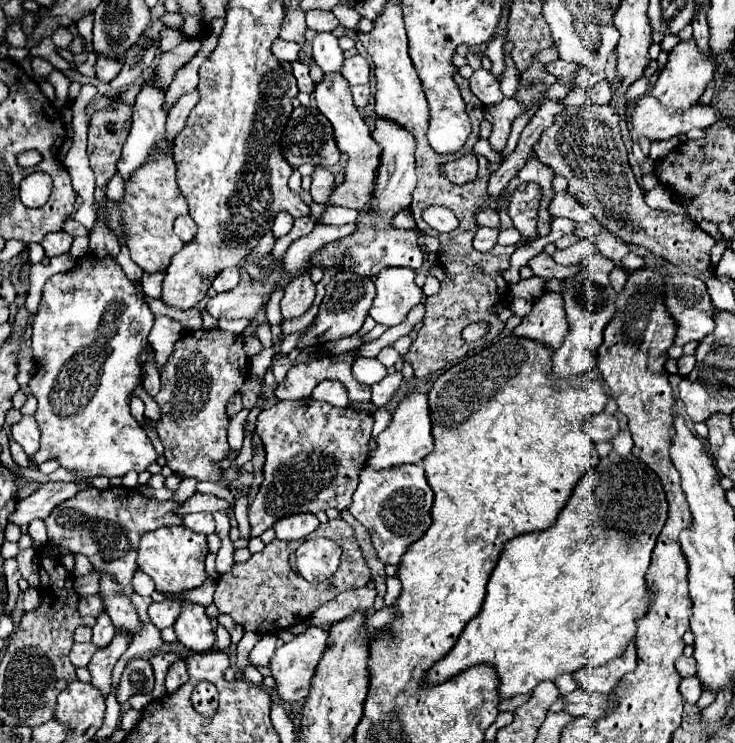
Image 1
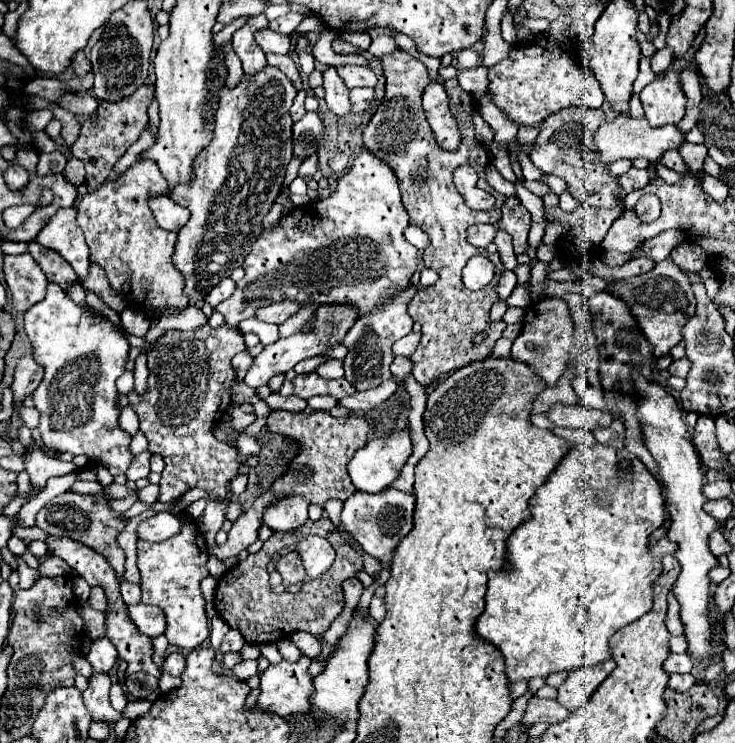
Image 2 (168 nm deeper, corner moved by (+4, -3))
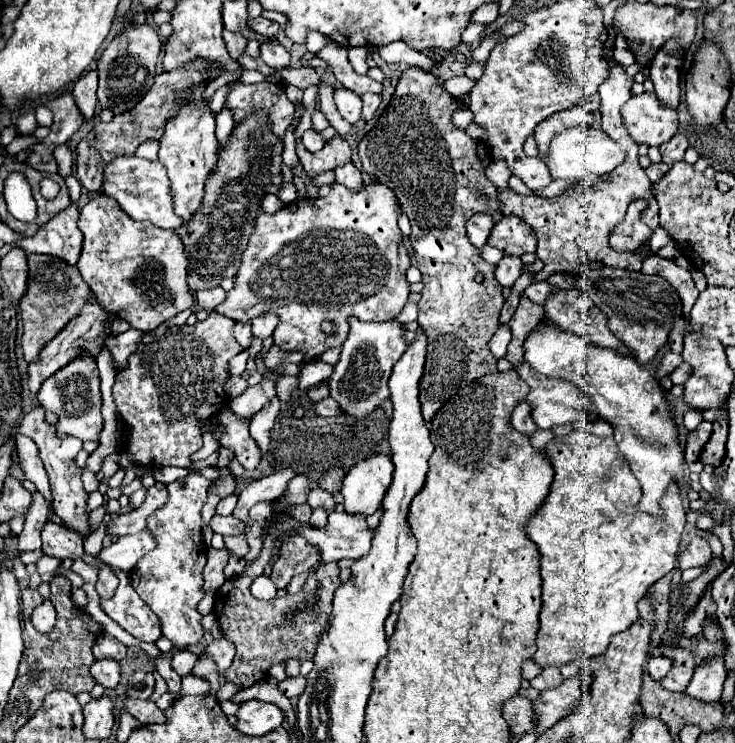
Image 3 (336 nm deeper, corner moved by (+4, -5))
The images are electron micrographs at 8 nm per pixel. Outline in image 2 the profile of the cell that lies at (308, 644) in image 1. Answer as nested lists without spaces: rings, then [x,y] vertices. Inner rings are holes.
[[[302,656],[296,662],[288,662],[288,660],[280,660],[278,664],[270,664],[268,670],[260,672],[260,696],[256,706],[264,708],[264,710],[274,710],[278,716],[288,716],[288,714],[308,714],[312,710],[310,704],[310,696],[312,696],[312,676],[308,674],[308,666],[310,666],[310,658]]]

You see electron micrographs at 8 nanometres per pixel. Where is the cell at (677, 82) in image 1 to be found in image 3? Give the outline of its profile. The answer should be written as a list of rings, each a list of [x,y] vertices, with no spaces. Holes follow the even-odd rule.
[[[654,92],[632,96],[620,114],[630,138],[636,144],[660,146],[678,130],[678,112],[662,108]]]

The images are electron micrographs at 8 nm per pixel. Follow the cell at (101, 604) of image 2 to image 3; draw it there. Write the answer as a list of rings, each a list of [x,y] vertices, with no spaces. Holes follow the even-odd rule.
[[[100,568],[98,572],[98,582],[96,582],[96,592],[100,594],[100,598],[112,598],[112,594],[116,592],[118,586],[118,578],[114,574],[112,568]]]

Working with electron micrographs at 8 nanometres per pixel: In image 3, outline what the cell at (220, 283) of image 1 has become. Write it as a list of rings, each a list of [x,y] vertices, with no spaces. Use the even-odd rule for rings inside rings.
[[[218,286],[218,288],[212,288],[212,290],[196,290],[194,292],[194,298],[196,298],[196,304],[198,308],[202,310],[214,310],[220,302],[224,302],[226,298],[226,292]]]

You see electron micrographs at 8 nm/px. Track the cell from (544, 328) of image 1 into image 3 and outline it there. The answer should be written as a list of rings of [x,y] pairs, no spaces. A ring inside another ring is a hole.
[[[526,362],[520,364],[516,368],[518,376],[530,386],[530,392],[526,394],[526,402],[532,406],[532,420],[538,424],[540,430],[544,428],[552,428],[556,424],[574,424],[586,416],[586,398],[580,390],[576,390],[576,386],[564,382],[564,380],[556,380],[556,378],[540,378],[540,374],[536,374]]]

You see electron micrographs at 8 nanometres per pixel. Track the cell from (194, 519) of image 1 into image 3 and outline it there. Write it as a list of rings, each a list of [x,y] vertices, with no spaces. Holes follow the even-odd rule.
[[[142,530],[138,534],[132,536],[120,536],[116,542],[112,542],[108,548],[100,550],[100,554],[96,556],[100,562],[120,568],[124,572],[130,572],[136,562],[148,554],[152,548],[156,546],[154,536],[148,530]]]

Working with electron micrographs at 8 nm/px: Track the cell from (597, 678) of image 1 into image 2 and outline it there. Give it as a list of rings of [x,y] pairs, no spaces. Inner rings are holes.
[[[600,662],[596,666],[570,672],[564,684],[558,688],[558,702],[564,704],[570,712],[574,712],[592,696],[592,692],[596,692],[596,688],[610,676],[614,668],[616,662]]]

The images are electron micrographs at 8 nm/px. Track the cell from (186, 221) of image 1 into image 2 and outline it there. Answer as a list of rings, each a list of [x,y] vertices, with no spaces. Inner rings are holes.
[[[168,196],[152,198],[150,200],[150,208],[154,210],[158,226],[168,230],[168,232],[178,232],[190,218],[190,212],[184,206],[174,204]]]

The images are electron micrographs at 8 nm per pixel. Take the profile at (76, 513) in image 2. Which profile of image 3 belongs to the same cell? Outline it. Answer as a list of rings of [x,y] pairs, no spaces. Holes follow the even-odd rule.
[[[42,406],[34,408],[32,412],[28,412],[24,418],[22,418],[22,424],[20,424],[20,432],[28,438],[32,438],[40,450],[40,460],[44,462],[44,468],[48,472],[48,478],[50,478],[50,488],[52,488],[52,498],[54,498],[54,510],[56,514],[64,520],[64,524],[74,530],[74,532],[82,532],[82,534],[90,534],[88,530],[88,514],[86,514],[86,500],[88,500],[88,494],[86,490],[82,488],[82,468],[76,466],[74,462],[74,456],[78,454],[78,450],[82,448],[82,442],[78,438],[60,438],[56,434],[56,426],[54,424],[48,424],[46,418],[44,418],[46,410]]]

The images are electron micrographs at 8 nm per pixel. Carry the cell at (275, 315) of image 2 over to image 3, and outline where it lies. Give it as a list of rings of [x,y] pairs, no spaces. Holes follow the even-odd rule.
[[[262,314],[262,316],[256,316],[250,320],[250,326],[252,326],[252,336],[254,338],[260,338],[260,340],[266,340],[268,336],[272,336],[274,328],[278,326],[278,320],[274,314]]]

